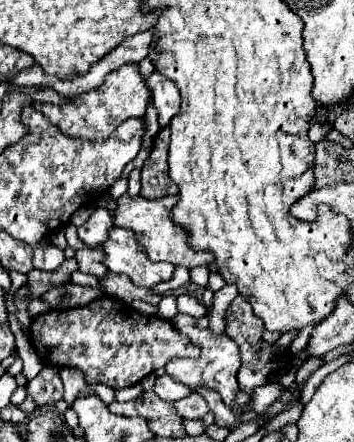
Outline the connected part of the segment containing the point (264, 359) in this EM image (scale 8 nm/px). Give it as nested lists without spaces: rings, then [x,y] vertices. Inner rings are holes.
[[[237,295],[229,309],[227,309],[227,315],[225,315],[225,321],[227,321],[227,329],[225,333],[231,335],[231,339],[239,345],[241,349],[241,369],[239,369],[239,389],[243,393],[253,393],[257,387],[265,385],[273,375],[279,375],[283,371],[287,371],[293,363],[293,355],[289,351],[289,347],[277,347],[275,343],[267,343],[263,341],[261,333],[265,331],[261,319],[253,313],[253,307],[249,305],[249,301],[245,301],[241,295]]]

